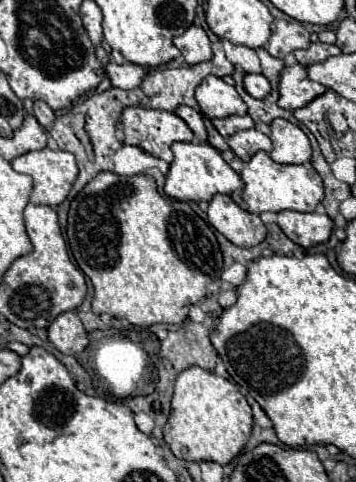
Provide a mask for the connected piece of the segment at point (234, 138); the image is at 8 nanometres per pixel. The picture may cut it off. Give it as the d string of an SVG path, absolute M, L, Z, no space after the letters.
M252 128L252 130L242 130L242 132L238 132L238 134L232 134L232 136L228 136L228 146L232 148L232 152L240 158L240 160L244 160L244 162L248 162L256 152L260 152L260 150L264 150L264 152L270 152L272 150L272 142L270 142L270 138L266 136L266 134L262 134L262 132L258 132L256 128Z

